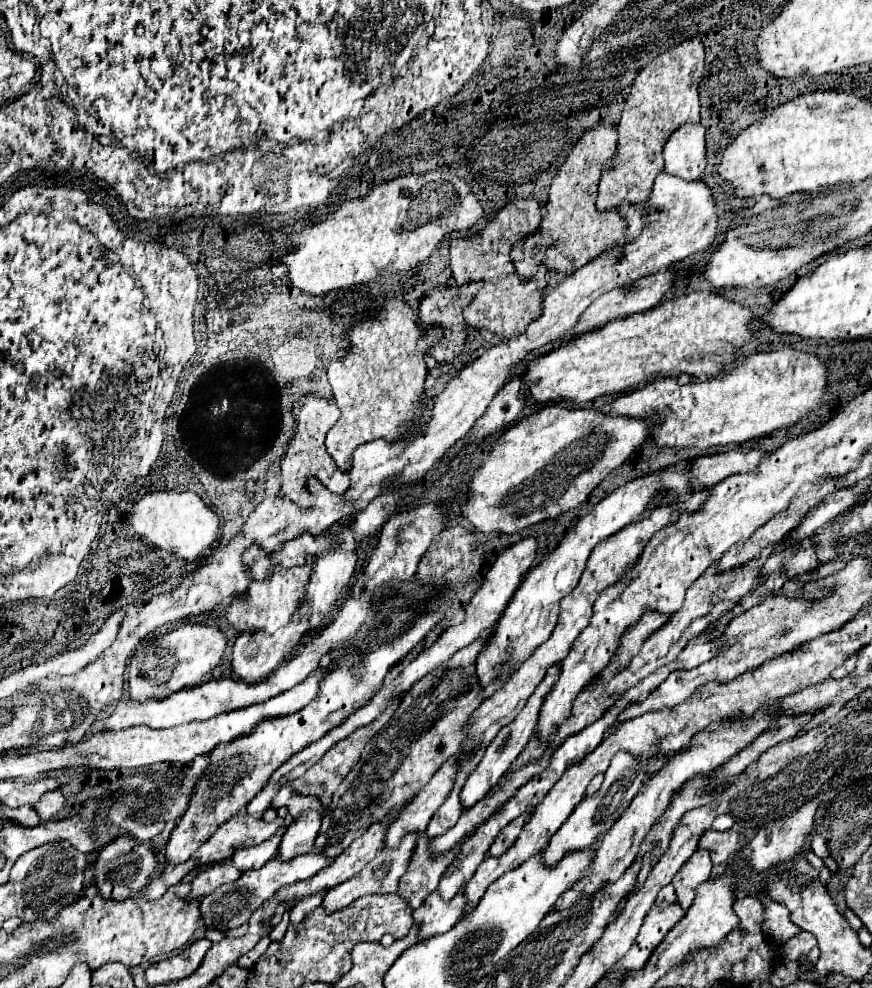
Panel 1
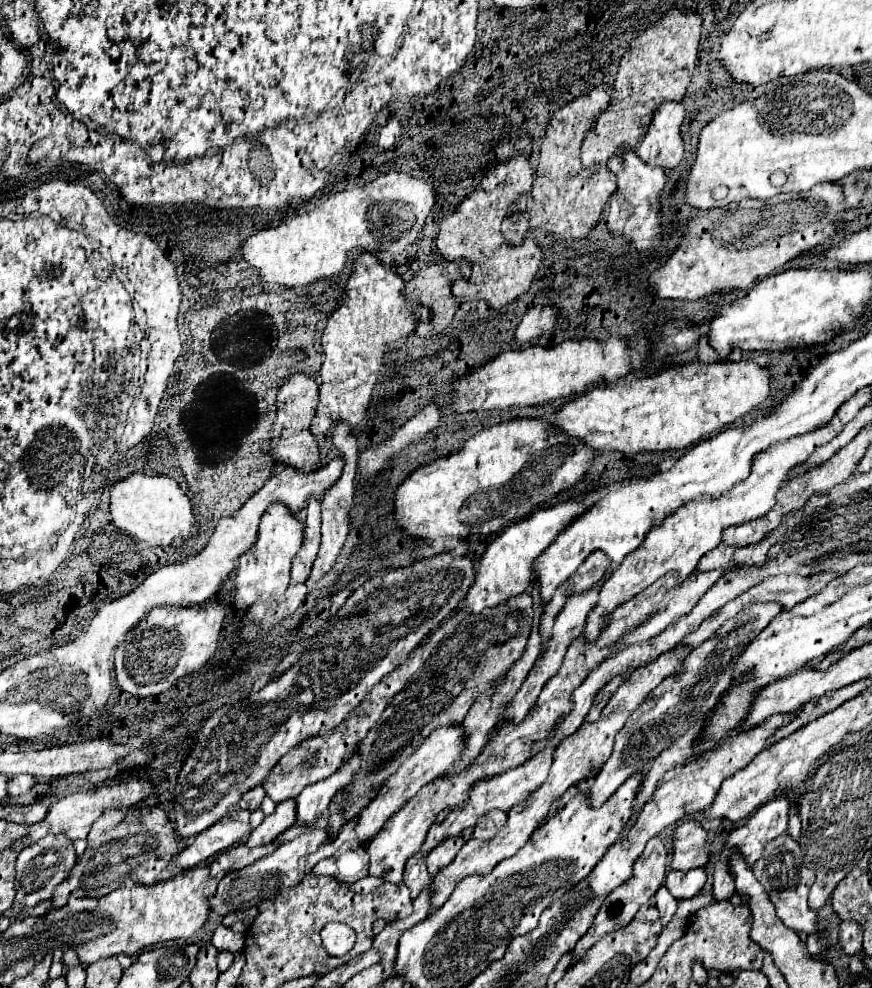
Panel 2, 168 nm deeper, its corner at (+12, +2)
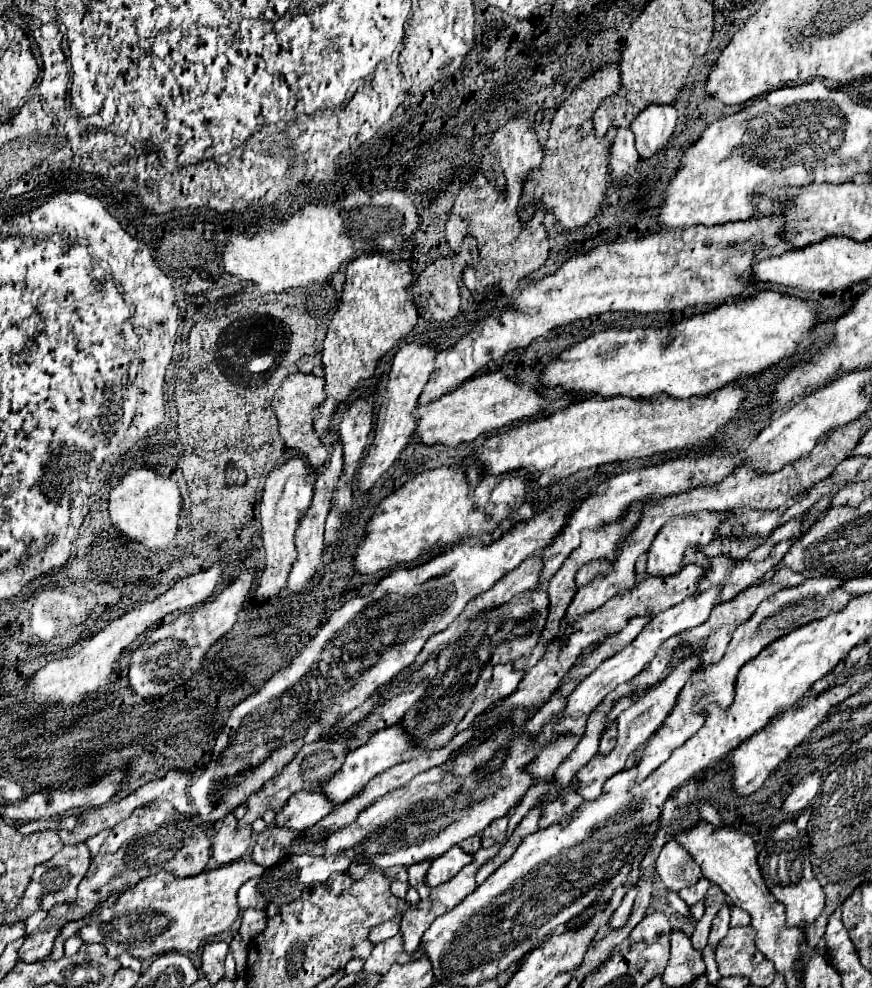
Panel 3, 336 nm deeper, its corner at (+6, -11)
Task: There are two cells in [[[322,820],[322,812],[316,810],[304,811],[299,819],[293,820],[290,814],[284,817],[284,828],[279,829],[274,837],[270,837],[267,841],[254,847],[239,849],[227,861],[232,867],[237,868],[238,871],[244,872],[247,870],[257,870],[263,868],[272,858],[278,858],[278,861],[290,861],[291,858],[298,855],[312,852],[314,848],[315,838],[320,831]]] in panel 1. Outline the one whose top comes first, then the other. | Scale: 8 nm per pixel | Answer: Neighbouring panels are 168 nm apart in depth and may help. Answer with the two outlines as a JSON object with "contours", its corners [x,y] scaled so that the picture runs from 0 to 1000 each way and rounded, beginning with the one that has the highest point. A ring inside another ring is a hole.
{"contours":[[[[362,820],[349,821],[343,829],[336,830],[322,846],[315,868],[319,868],[319,871],[333,871],[342,865],[358,862],[368,830],[369,822]]],[[[329,824],[326,827],[326,838],[320,839],[314,847],[310,847],[306,851],[302,851],[302,853],[291,857],[274,859],[273,862],[268,863],[268,866],[264,867],[260,873],[276,883],[302,879],[302,876],[315,868],[322,846],[325,846],[325,842],[328,841],[329,836],[334,835],[335,831],[336,828],[333,827],[333,824]]]]}

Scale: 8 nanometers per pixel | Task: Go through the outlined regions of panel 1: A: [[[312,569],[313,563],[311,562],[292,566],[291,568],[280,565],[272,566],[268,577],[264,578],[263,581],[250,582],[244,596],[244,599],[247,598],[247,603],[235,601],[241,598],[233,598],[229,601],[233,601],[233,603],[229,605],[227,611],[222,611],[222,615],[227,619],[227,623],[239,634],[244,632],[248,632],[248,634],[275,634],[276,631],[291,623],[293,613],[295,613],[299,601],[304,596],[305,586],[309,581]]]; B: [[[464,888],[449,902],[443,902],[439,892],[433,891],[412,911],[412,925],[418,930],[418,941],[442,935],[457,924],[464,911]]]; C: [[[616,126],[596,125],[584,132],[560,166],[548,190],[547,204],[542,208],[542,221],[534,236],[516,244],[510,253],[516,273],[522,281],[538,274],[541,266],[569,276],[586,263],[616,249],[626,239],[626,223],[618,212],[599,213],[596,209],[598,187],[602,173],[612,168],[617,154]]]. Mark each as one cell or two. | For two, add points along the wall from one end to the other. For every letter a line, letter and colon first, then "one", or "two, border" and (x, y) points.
A: one
B: one
C: one

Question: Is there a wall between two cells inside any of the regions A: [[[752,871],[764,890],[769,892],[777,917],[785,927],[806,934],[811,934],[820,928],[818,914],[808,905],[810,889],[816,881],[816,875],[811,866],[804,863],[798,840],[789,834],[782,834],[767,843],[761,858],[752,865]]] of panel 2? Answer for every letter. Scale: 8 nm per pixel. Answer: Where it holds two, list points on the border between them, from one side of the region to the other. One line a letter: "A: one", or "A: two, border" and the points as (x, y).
A: one

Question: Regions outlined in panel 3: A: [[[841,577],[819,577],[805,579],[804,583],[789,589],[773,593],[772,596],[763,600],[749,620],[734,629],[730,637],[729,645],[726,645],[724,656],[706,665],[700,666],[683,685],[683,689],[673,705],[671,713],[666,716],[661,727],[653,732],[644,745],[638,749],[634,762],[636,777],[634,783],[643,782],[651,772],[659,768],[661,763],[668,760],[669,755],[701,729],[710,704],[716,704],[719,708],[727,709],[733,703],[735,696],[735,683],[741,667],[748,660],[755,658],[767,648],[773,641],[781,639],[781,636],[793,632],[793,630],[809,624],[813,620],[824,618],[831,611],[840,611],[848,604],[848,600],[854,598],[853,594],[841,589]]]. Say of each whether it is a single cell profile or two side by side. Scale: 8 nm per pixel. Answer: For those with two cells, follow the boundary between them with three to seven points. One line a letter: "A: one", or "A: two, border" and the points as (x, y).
A: one

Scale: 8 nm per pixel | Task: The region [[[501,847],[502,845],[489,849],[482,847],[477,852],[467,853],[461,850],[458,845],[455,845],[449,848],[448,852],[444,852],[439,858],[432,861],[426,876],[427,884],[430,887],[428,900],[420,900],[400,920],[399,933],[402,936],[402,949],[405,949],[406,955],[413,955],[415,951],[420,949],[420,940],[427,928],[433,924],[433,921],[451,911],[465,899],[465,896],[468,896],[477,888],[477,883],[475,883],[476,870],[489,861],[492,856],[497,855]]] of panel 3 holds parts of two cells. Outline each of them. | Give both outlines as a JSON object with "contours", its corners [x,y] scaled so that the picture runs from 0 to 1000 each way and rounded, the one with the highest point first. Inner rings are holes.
{"contours":[[[[525,855],[515,858],[514,862],[509,862],[503,868],[495,871],[489,887],[491,897],[499,899],[509,893],[515,893],[542,870],[544,863],[532,862]]],[[[576,855],[561,859],[553,857],[550,860],[547,860],[547,862],[544,862],[544,870],[540,874],[532,877],[531,881],[518,889],[518,891],[515,891],[515,893],[509,893],[505,897],[493,899],[491,911],[482,911],[478,916],[475,916],[472,921],[467,922],[467,924],[462,926],[458,935],[458,944],[460,944],[461,947],[461,961],[464,961],[466,967],[474,967],[476,963],[482,961],[482,951],[490,939],[497,935],[497,932],[517,922],[517,920],[533,910],[533,907],[537,907],[537,905],[540,905],[540,903],[547,899],[547,894],[545,894],[546,881],[553,877],[553,874],[561,871],[564,866],[570,865],[575,857]]]]}

